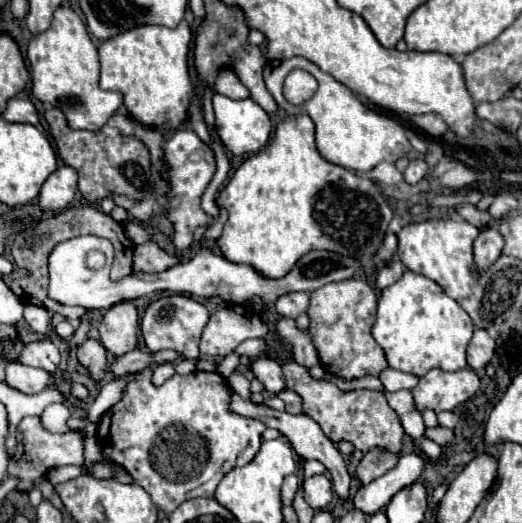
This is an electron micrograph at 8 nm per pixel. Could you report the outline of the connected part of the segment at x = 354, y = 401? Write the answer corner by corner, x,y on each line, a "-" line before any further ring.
284,365
282,371
286,377
286,389
296,391
304,401
302,413
312,417
332,443
338,445
340,441
350,441
362,453
368,453
376,447
390,449
392,453
402,451
404,429
400,425
396,411
388,405
382,391
370,391
370,389
340,391
330,381
314,379
308,367
302,367
302,365

